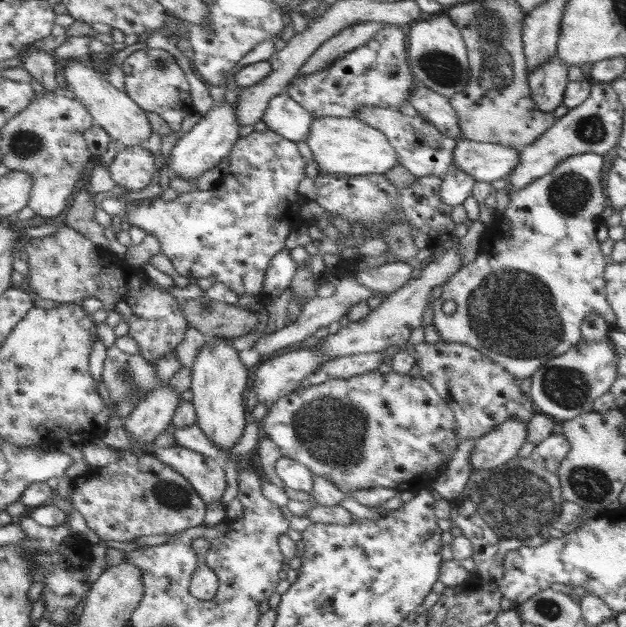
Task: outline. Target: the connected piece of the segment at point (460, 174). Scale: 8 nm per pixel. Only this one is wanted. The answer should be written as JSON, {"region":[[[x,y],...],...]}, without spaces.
{"region":[[[455,163],[451,165],[451,169],[447,171],[447,175],[443,175],[443,183],[441,183],[441,191],[439,197],[443,203],[455,207],[461,205],[467,197],[471,197],[471,187],[475,185],[475,179],[459,169]]]}

